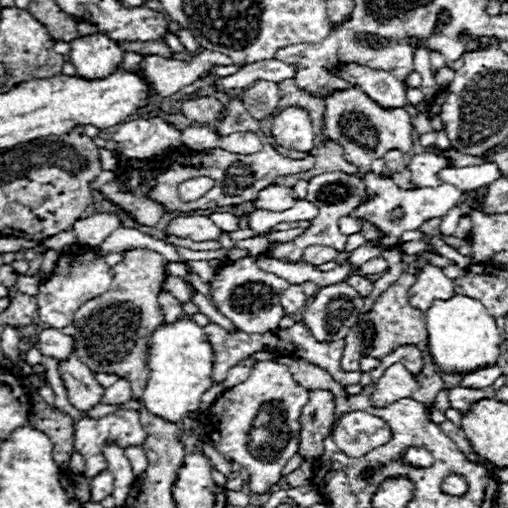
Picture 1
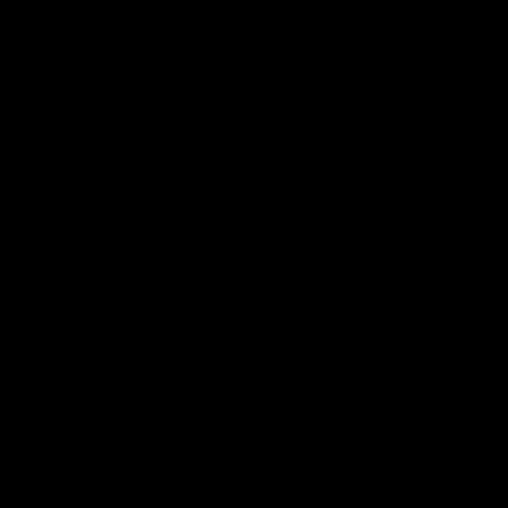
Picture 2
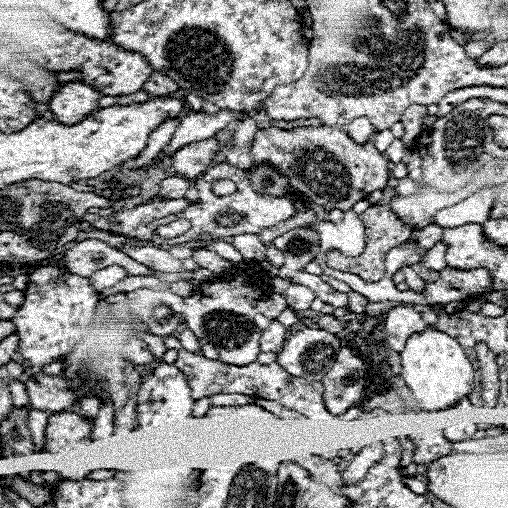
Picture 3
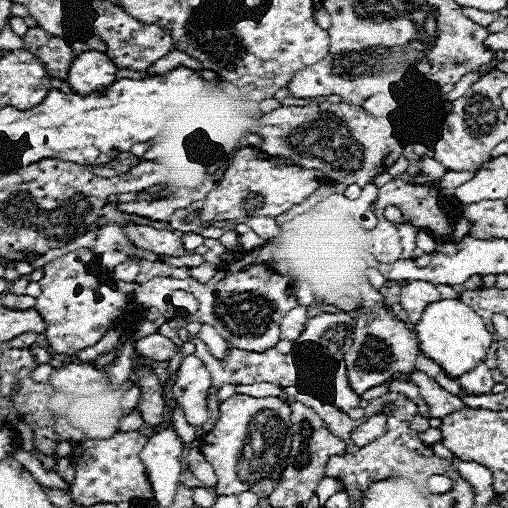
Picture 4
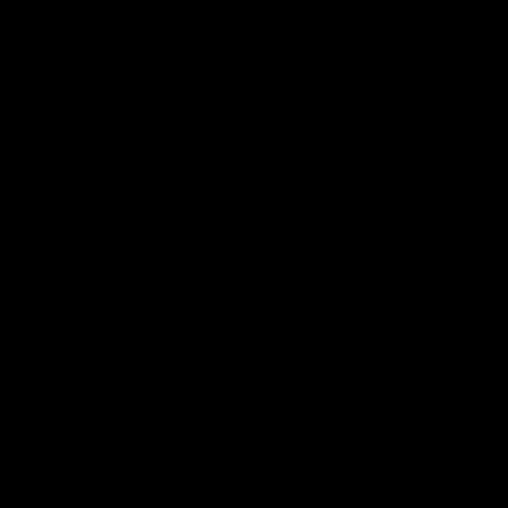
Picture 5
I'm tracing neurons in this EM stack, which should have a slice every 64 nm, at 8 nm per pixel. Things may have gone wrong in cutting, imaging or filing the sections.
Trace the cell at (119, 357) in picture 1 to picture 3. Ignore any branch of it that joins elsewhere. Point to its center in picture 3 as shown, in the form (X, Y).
(97, 365)

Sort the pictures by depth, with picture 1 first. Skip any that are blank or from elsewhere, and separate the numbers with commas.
1, 3, 4

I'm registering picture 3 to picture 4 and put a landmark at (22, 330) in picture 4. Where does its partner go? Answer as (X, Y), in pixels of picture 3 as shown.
(2, 337)

